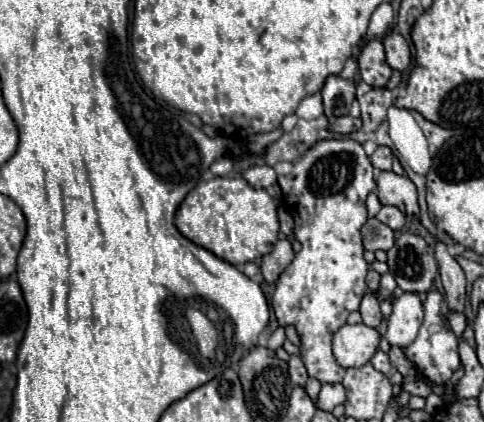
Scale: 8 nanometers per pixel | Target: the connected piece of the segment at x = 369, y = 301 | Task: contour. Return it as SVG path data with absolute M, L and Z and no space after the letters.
M365 294L363 300L361 300L359 312L361 312L361 316L363 316L363 324L373 326L373 328L379 328L383 314L381 314L381 310L379 310L379 302L377 302L375 296Z

